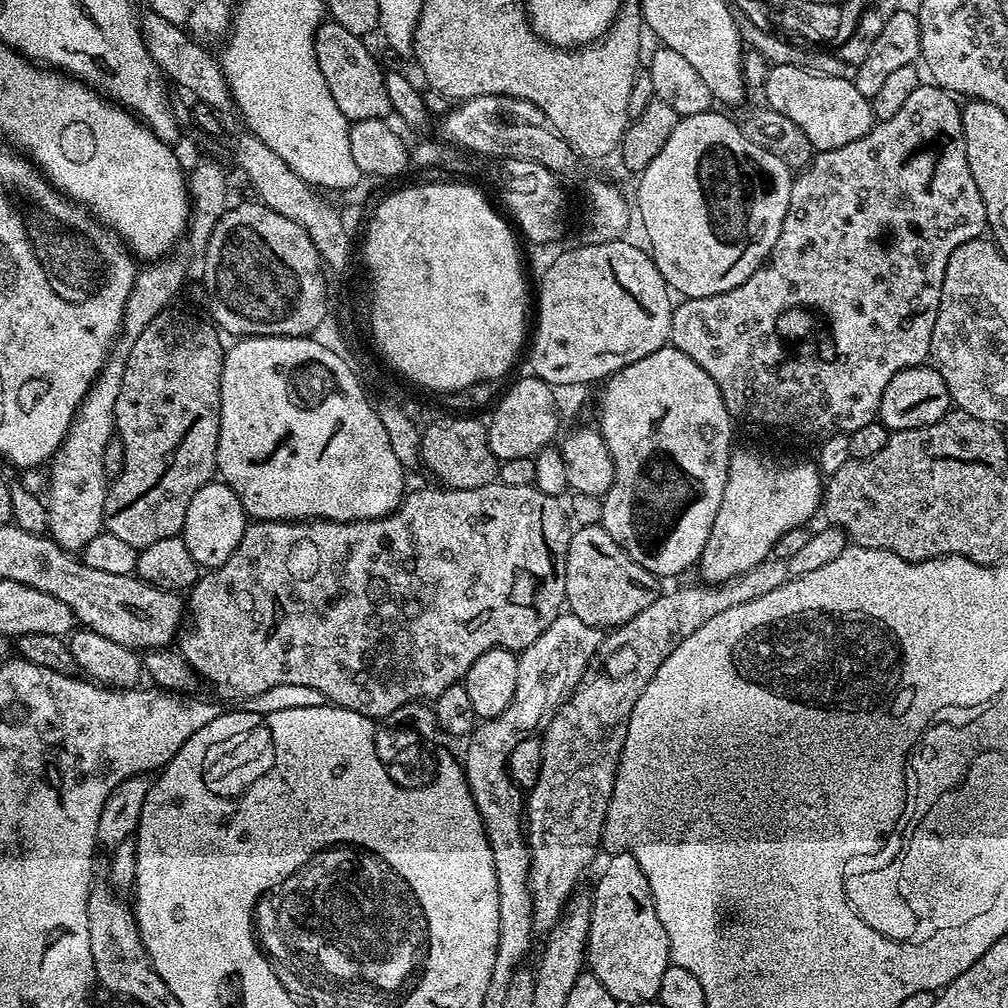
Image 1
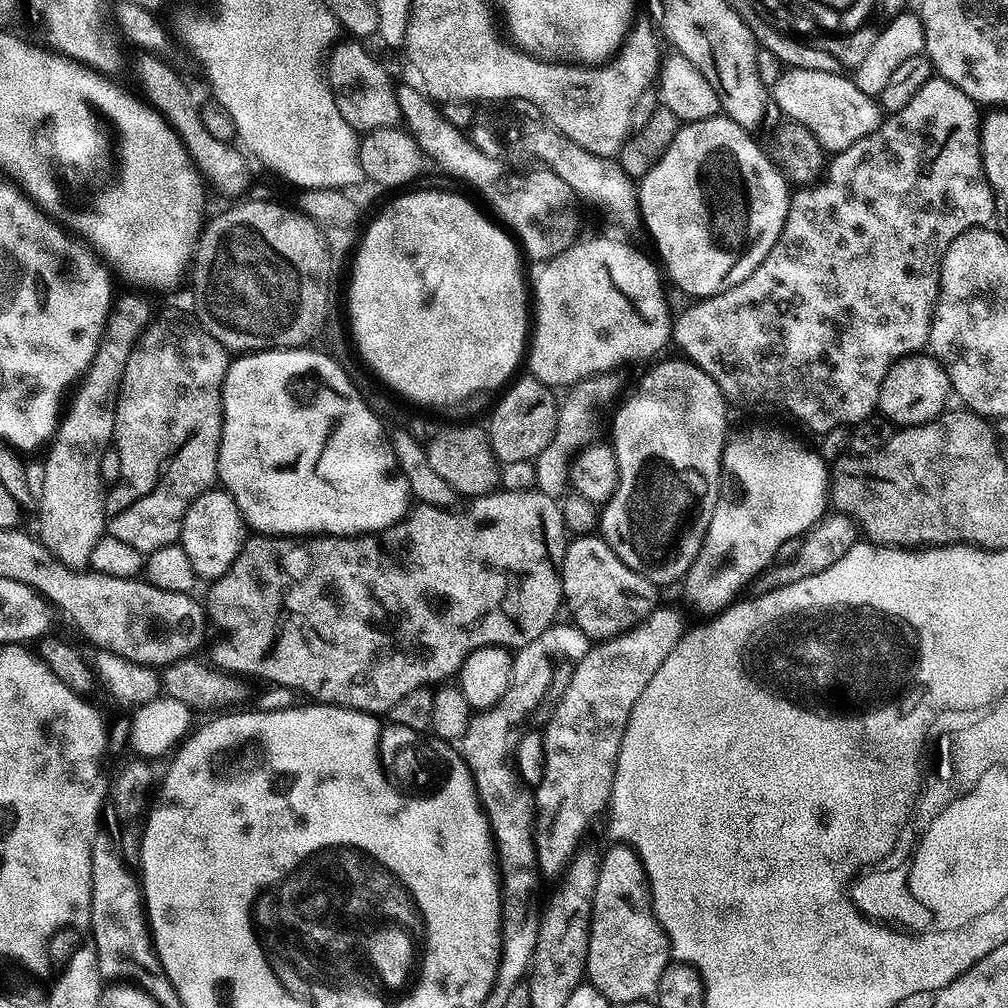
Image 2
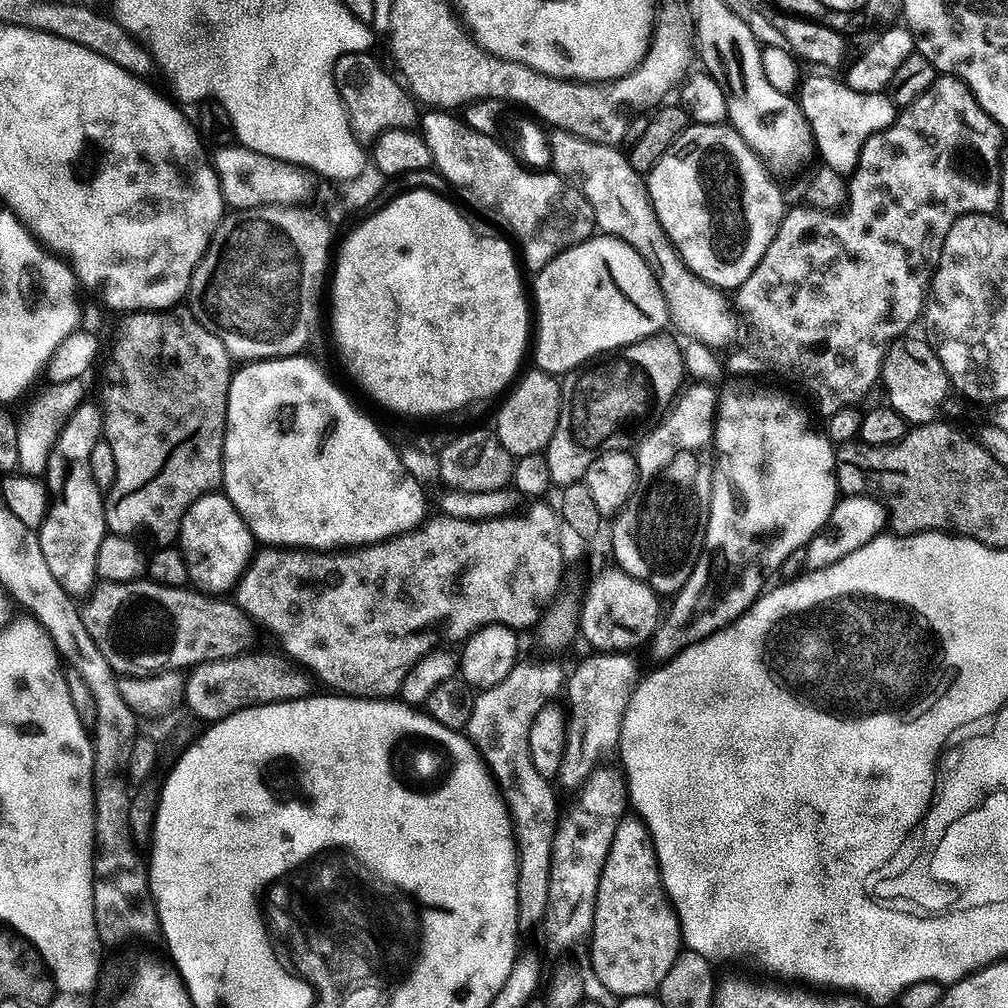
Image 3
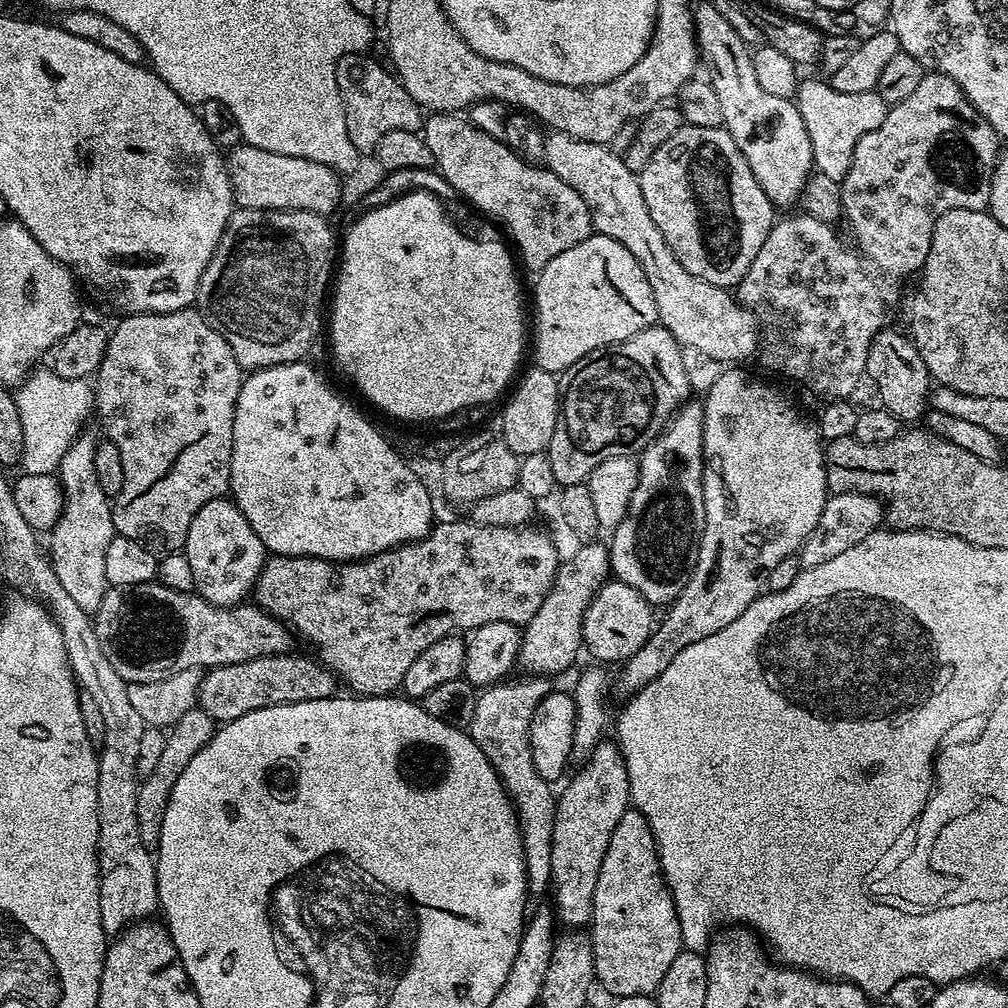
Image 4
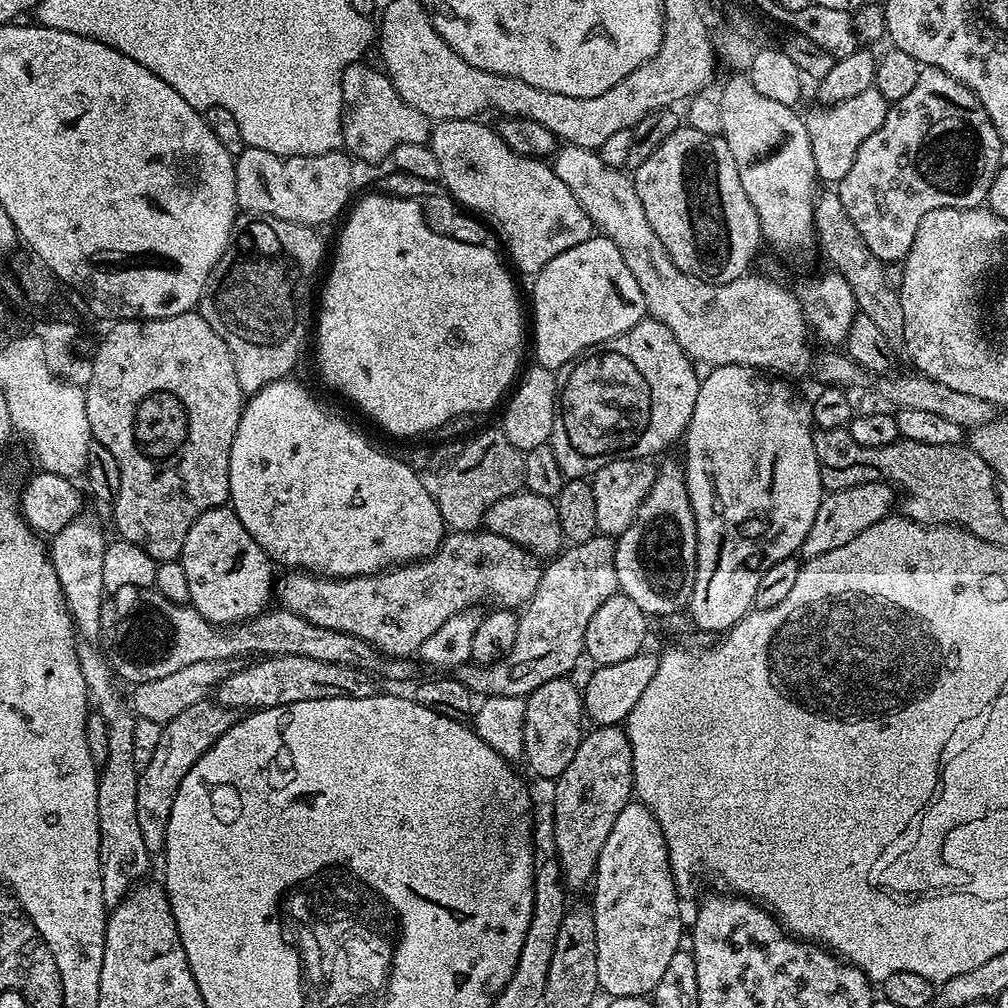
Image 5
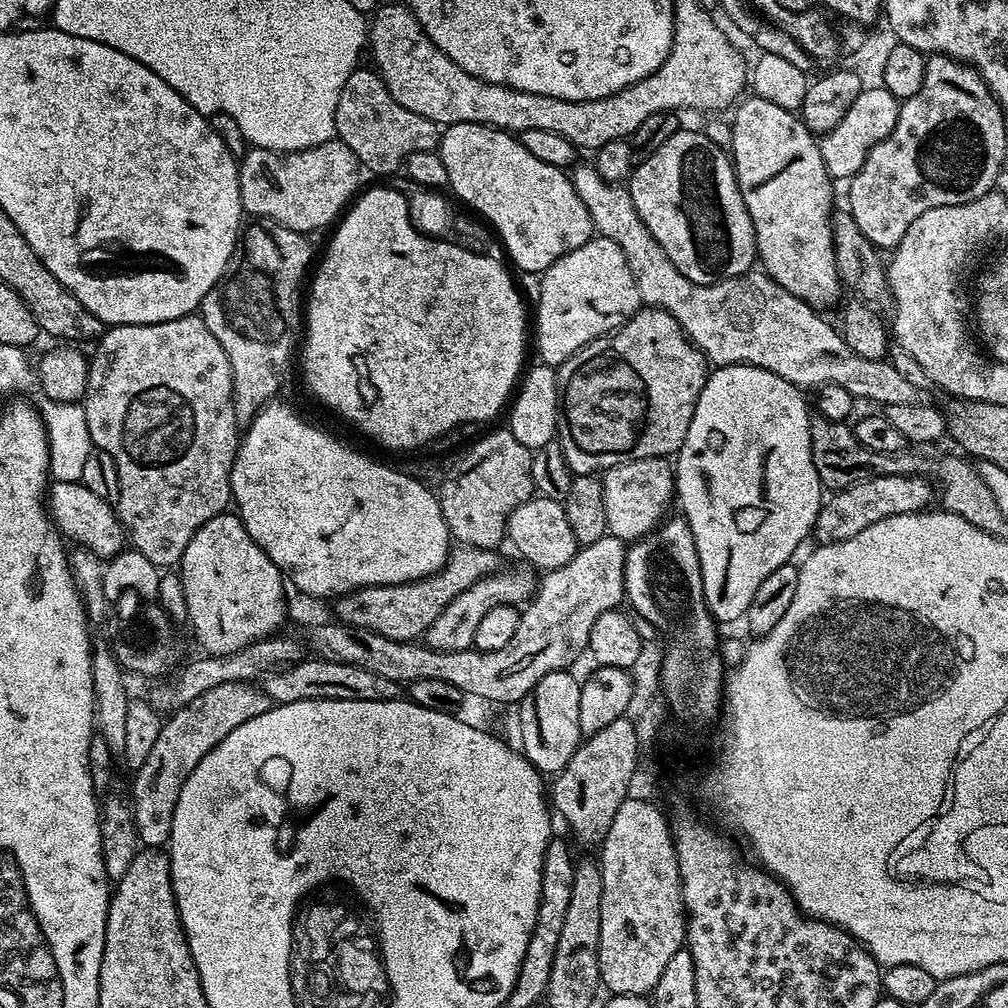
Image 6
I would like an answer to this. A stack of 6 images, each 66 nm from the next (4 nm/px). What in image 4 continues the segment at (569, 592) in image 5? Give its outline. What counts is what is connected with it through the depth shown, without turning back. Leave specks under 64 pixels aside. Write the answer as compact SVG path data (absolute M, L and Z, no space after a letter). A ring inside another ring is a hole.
M584 542L579 547L580 549L569 560L567 557L561 563L552 583L552 589L546 594L542 606L538 606L538 614L534 614L534 618L530 618L530 622L523 625L518 657L518 668L524 671L521 673L552 678L555 672L566 671L575 662L576 655L582 652L584 615L590 602L598 594L598 590L603 584L608 583L612 570L612 560L608 557L608 548L605 545L600 545L600 542Z

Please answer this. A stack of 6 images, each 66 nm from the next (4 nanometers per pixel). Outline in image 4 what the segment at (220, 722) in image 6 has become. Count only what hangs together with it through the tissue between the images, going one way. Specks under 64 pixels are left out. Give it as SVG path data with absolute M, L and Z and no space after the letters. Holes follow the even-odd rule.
M198 706L186 710L186 714L182 714L182 718L178 718L178 722L167 729L162 746L162 758L158 758L158 766L154 766L150 775L139 781L136 789L138 834L142 834L144 844L149 846L159 844L162 818L166 814L166 806L174 782L186 766L186 762L190 762L190 758L198 754L198 750L202 750L206 742L210 742L213 731L214 721L210 718L210 714L206 714Z

